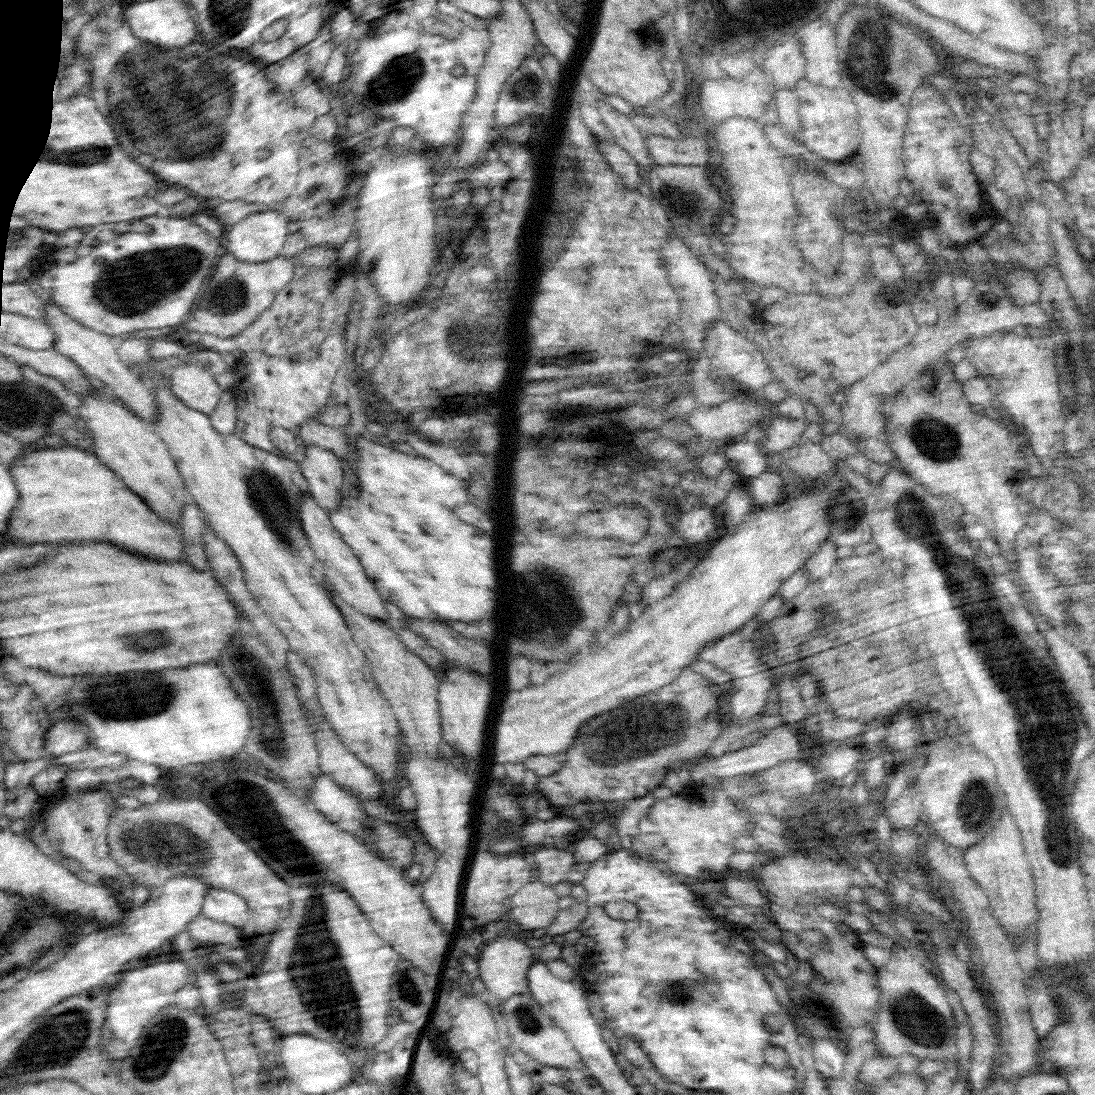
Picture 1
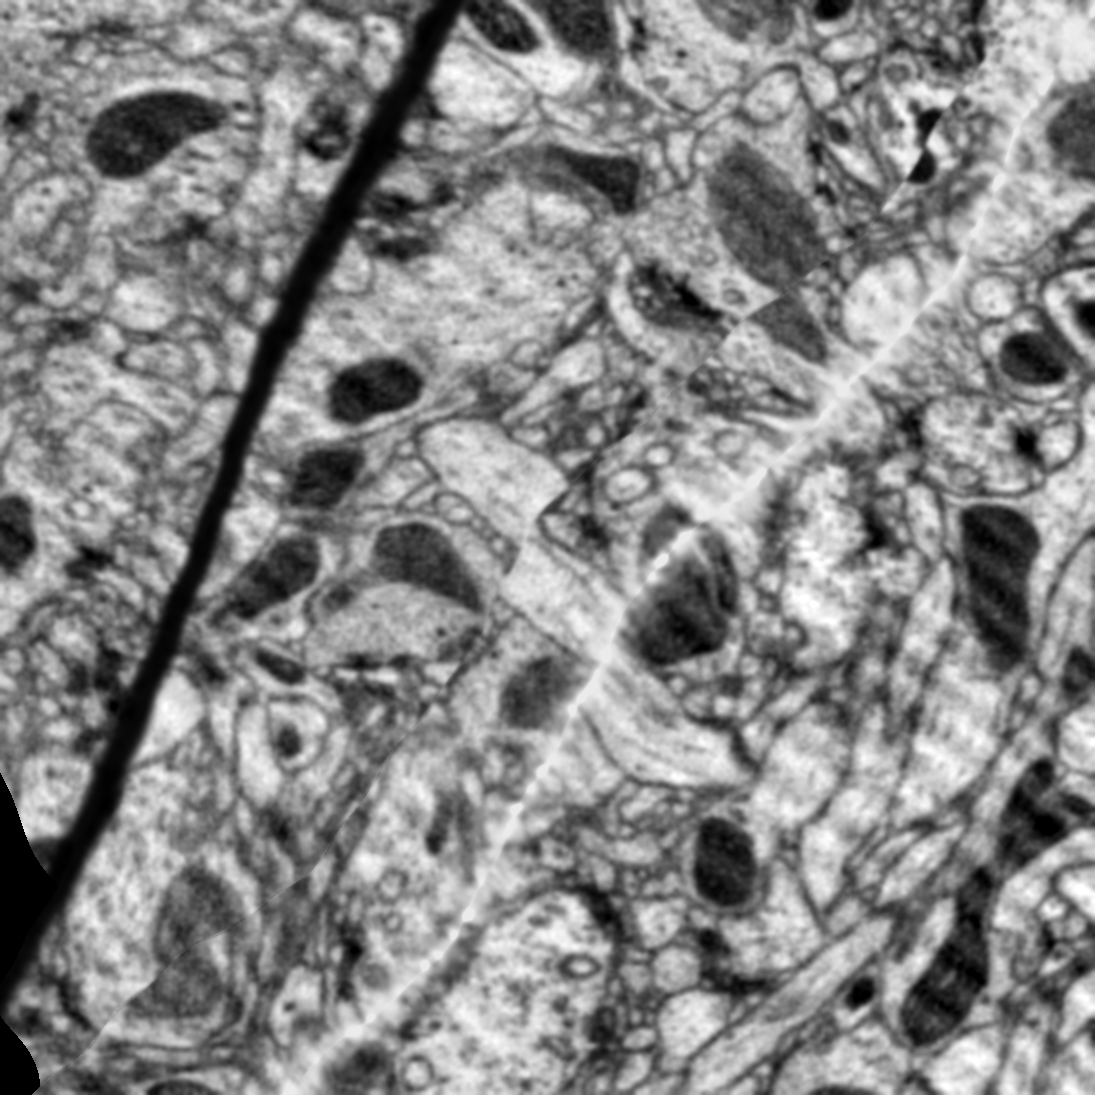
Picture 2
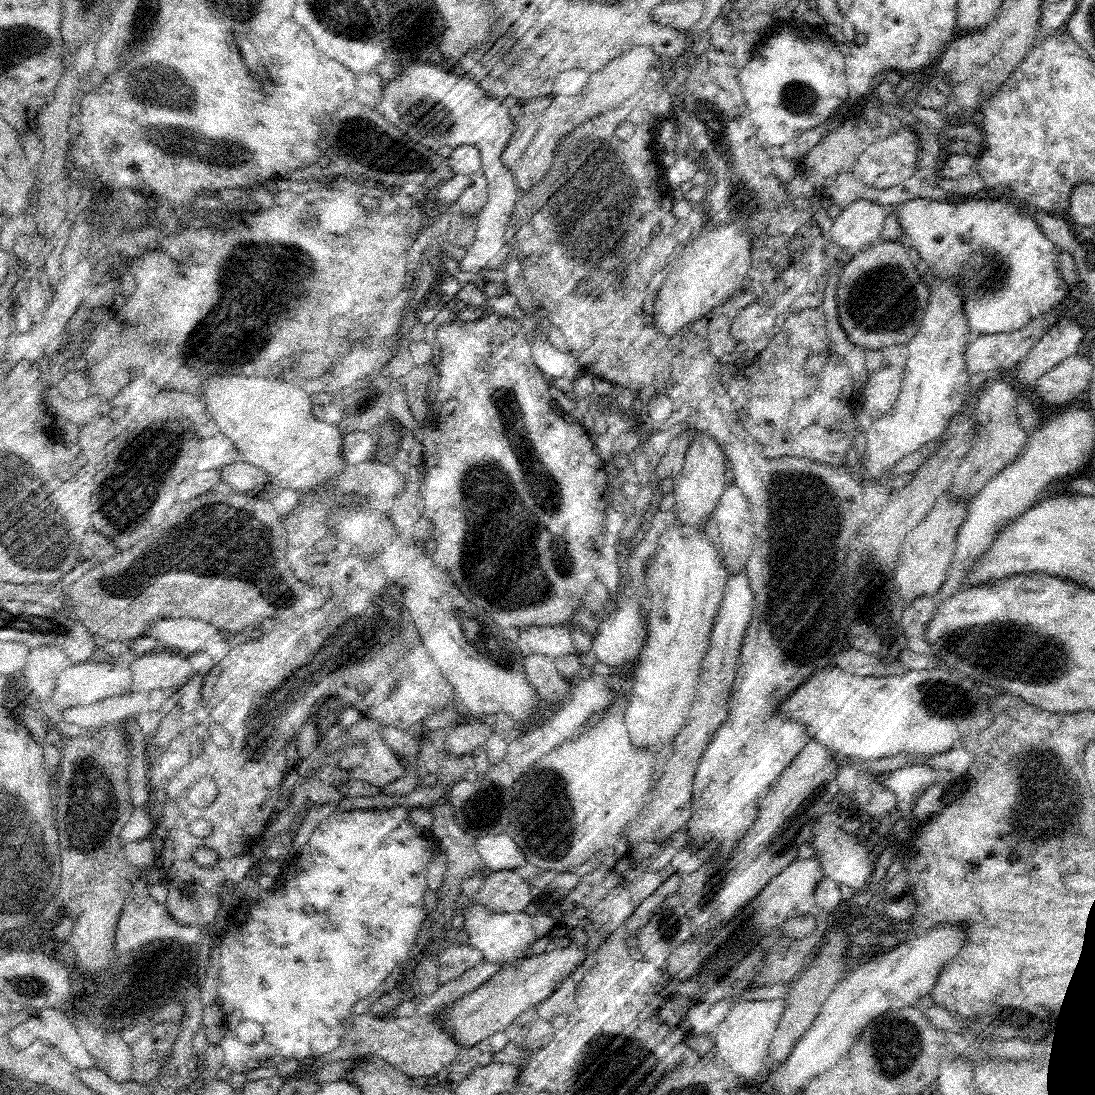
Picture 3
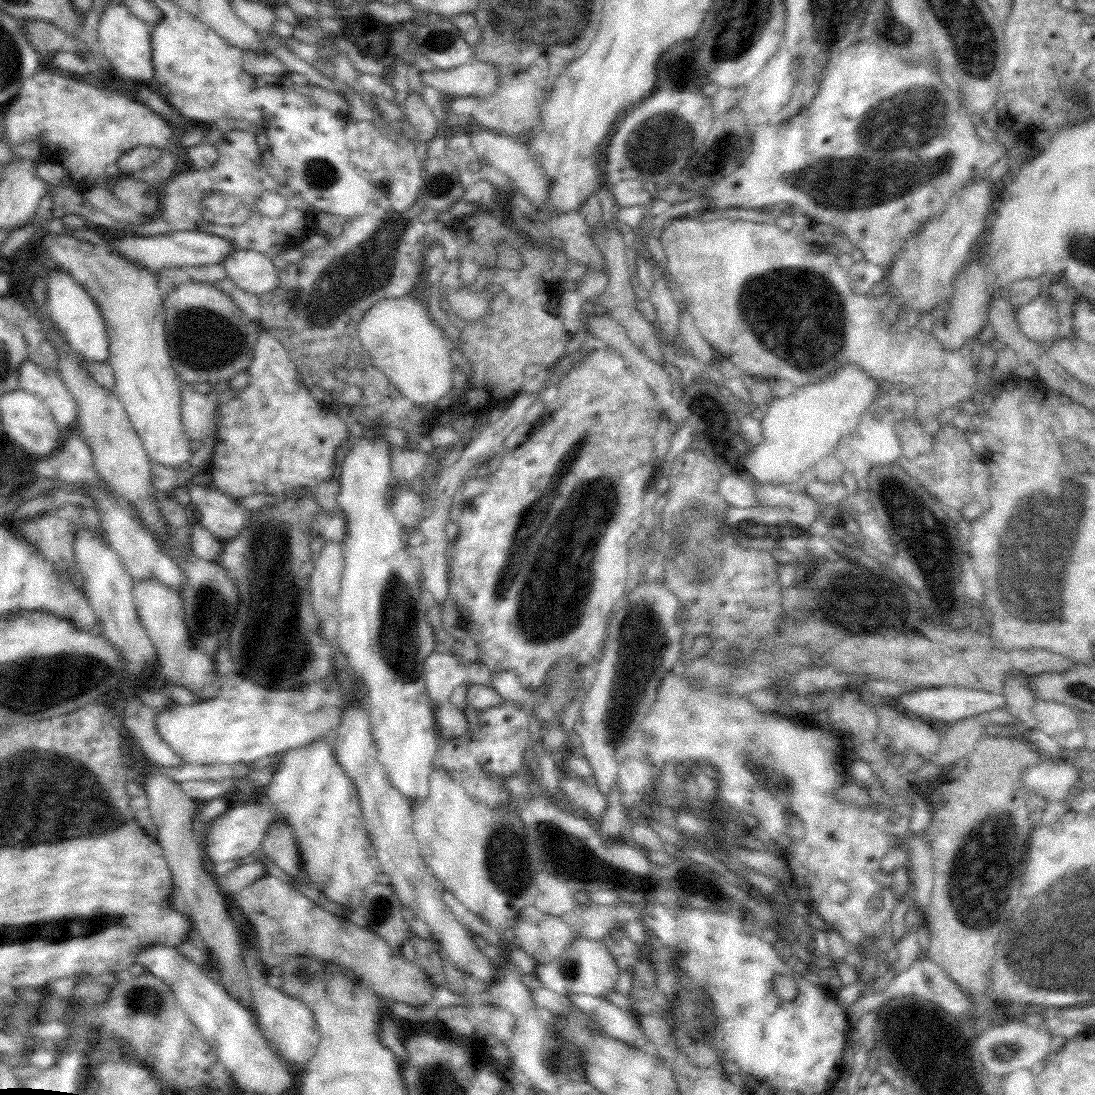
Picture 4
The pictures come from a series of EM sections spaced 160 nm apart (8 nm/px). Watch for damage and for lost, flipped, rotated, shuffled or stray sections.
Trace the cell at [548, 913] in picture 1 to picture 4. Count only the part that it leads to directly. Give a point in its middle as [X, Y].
[540, 935]

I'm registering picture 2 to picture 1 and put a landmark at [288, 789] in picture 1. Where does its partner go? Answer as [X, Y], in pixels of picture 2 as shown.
[1026, 805]

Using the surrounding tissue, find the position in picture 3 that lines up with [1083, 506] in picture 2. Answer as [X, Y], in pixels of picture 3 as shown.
[897, 471]

